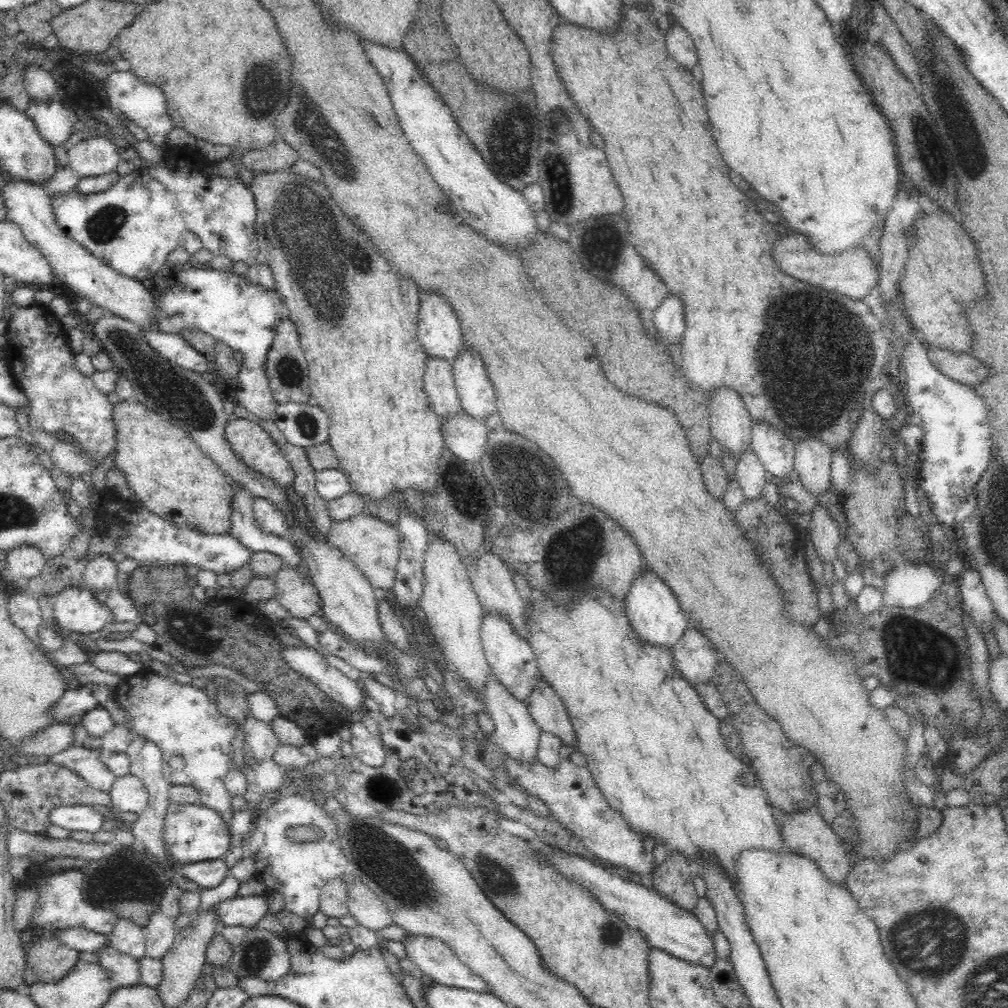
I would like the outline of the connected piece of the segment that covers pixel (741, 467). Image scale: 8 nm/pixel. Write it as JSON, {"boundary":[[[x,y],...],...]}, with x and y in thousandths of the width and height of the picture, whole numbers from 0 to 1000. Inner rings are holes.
{"boundary":[[[746,442],[736,447],[730,462],[729,473],[738,488],[740,498],[750,496],[757,491],[758,481],[763,471],[754,455],[750,453]]]}

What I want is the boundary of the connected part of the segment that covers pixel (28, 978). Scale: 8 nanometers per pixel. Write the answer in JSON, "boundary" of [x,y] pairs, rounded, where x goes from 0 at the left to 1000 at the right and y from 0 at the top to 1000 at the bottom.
{"boundary":[[[20,919],[20,932],[27,958],[24,977],[61,972],[78,953],[78,943],[64,938],[55,926],[37,919]]]}

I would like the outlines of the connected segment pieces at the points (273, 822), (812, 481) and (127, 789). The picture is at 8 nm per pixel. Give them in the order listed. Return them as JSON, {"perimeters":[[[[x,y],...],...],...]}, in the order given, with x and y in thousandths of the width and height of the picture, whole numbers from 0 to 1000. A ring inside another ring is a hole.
{"perimeters":[[[[298,787],[284,788],[260,805],[250,829],[245,833],[244,843],[251,847],[254,857],[252,871],[260,875],[264,891],[275,885],[282,890],[282,901],[294,909],[308,913],[316,904],[317,881],[323,874],[341,869],[352,872],[356,861],[351,855],[345,855],[344,849],[336,838],[332,815],[326,811],[327,806],[320,801],[320,795],[302,792]],[[310,817],[319,823],[319,831],[313,835],[288,835],[284,831],[284,823],[290,819]]],[[[810,434],[790,436],[788,442],[789,466],[792,468],[793,477],[812,494],[824,482],[823,443]]],[[[129,767],[115,771],[108,787],[111,800],[137,809],[145,802],[148,791],[141,774]]]]}

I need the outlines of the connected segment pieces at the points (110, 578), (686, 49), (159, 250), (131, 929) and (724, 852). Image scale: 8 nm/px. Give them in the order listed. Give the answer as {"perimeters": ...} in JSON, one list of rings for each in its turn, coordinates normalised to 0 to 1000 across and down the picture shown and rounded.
{"perimeters":[[[[107,550],[89,551],[84,557],[82,573],[88,587],[91,585],[107,587],[109,583],[115,581],[116,560]]],[[[669,24],[663,28],[661,32],[661,46],[665,56],[679,67],[687,69],[690,79],[696,79],[695,69],[691,63],[691,53],[685,36],[679,32],[679,28],[675,24]]],[[[142,168],[120,175],[115,183],[101,190],[81,192],[68,188],[60,191],[51,196],[51,203],[57,223],[67,236],[78,240],[117,271],[138,279],[154,276],[155,270],[165,262],[167,254],[178,244],[180,232],[184,227],[182,211],[173,193]]],[[[118,911],[108,928],[108,937],[115,943],[141,951],[145,946],[145,929],[142,920],[126,911]]],[[[595,583],[595,585],[587,585],[583,589],[579,587],[579,591],[575,591],[571,597],[565,597],[563,600],[551,599],[541,589],[530,586],[528,598],[530,599],[522,599],[520,604],[521,622],[524,624],[522,634],[530,646],[535,667],[560,696],[562,706],[566,712],[565,716],[569,729],[571,729],[570,737],[574,742],[574,746],[576,746],[578,757],[586,766],[592,781],[600,790],[603,798],[607,803],[617,807],[621,817],[625,818],[629,824],[635,824],[639,829],[648,829],[651,837],[659,837],[663,845],[673,844],[673,846],[677,846],[683,852],[683,855],[688,852],[688,850],[683,849],[692,849],[698,844],[702,844],[716,856],[718,864],[722,864],[722,868],[730,875],[730,852],[737,843],[764,842],[766,844],[776,844],[776,841],[780,841],[774,827],[768,802],[762,796],[761,790],[755,781],[755,776],[746,764],[745,759],[739,753],[732,753],[722,745],[722,740],[714,728],[714,713],[706,709],[706,706],[698,700],[688,681],[677,672],[677,668],[673,666],[669,657],[668,644],[647,640],[647,638],[639,636],[637,632],[633,632],[631,626],[627,624],[625,616],[623,616],[620,595],[610,593],[605,587]]]]}

